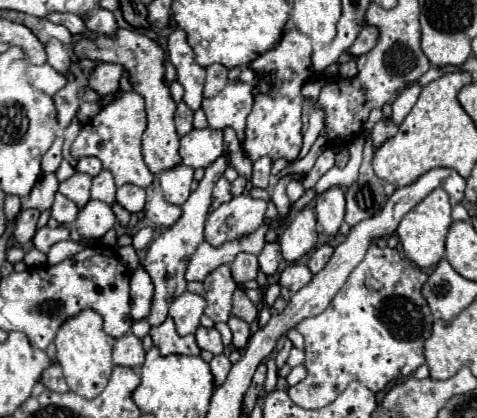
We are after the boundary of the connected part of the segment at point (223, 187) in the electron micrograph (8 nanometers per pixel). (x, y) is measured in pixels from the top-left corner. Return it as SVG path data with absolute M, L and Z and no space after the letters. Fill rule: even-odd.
M222 176L222 178L214 184L214 190L212 190L212 208L218 208L218 206L226 204L228 200L232 200L232 194L230 194L230 182Z

